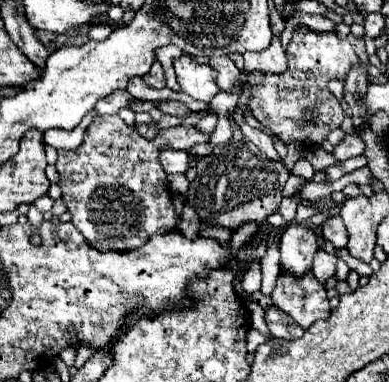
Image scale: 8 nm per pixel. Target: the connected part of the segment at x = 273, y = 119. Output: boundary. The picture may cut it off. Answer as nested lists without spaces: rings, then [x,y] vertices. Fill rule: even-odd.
[[[307,26],[293,30],[287,48],[289,68],[281,74],[253,74],[253,90],[249,98],[251,114],[267,128],[271,128],[283,142],[301,142],[319,146],[327,134],[341,126],[345,114],[335,96],[327,90],[327,82],[337,78],[345,80],[351,66],[359,64],[353,46],[339,38],[335,32],[315,32]],[[317,110],[317,116],[303,116],[303,112]]]

